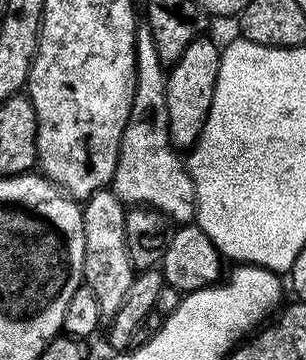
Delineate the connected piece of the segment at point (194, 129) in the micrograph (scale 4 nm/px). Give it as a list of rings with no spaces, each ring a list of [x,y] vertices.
[[[199,35],[189,43],[186,51],[182,52],[182,57],[175,65],[167,70],[166,111],[168,112],[168,126],[173,142],[181,150],[188,151],[195,147],[206,127],[206,119],[210,115],[210,107],[214,99],[214,87],[218,83],[221,52],[209,36]]]

